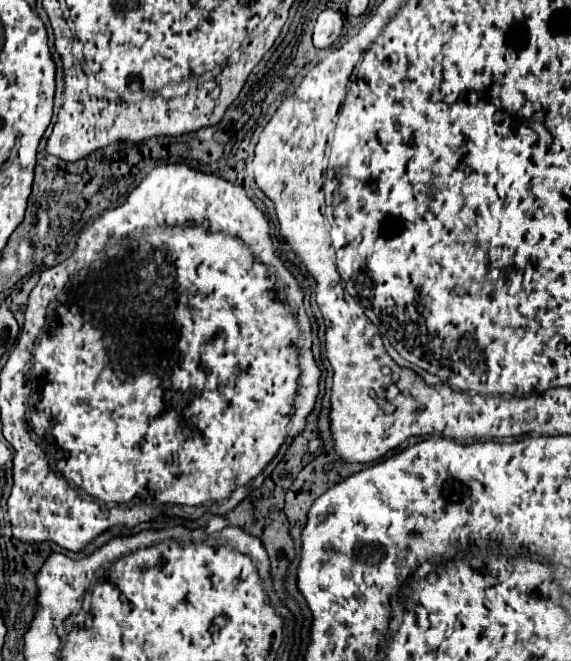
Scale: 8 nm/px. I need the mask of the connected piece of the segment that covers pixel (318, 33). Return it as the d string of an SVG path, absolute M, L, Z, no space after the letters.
M333 9L321 11L317 17L317 23L313 27L313 45L317 49L329 47L339 37L341 27L343 27L343 19L337 11L333 11Z

